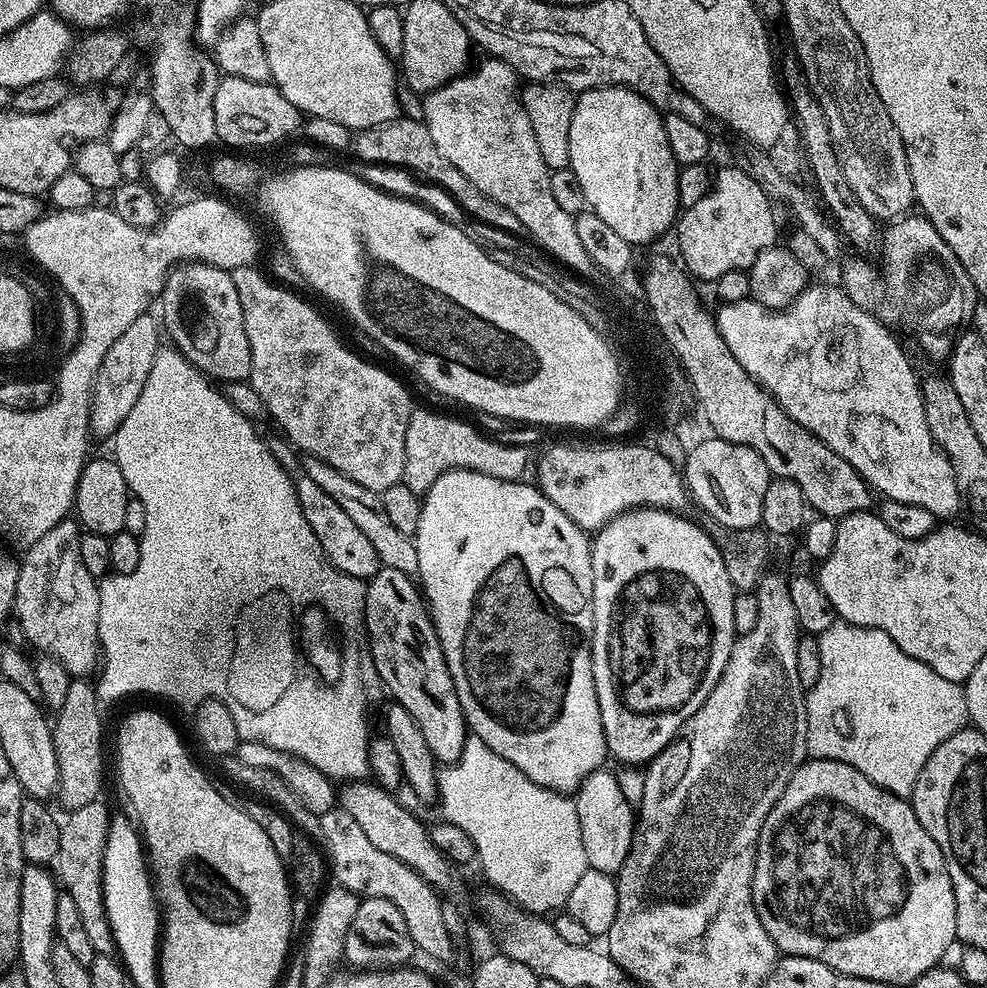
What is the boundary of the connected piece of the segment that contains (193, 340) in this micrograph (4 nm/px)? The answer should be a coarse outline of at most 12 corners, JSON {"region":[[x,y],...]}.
{"region":[[181,262],[159,304],[167,339],[216,382],[251,377],[231,271]]}

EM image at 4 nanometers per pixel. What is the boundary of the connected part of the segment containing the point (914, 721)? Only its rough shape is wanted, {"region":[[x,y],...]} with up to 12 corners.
{"region":[[882,630],[819,633],[808,756],[911,797],[964,684]]}

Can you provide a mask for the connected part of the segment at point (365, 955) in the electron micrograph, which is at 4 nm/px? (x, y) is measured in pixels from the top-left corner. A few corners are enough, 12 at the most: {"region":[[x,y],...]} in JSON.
{"region":[[363,897],[344,960],[392,970],[418,949],[402,910]]}

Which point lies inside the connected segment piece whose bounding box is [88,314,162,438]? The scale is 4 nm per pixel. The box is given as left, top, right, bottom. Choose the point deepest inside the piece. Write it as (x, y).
(123, 372)

